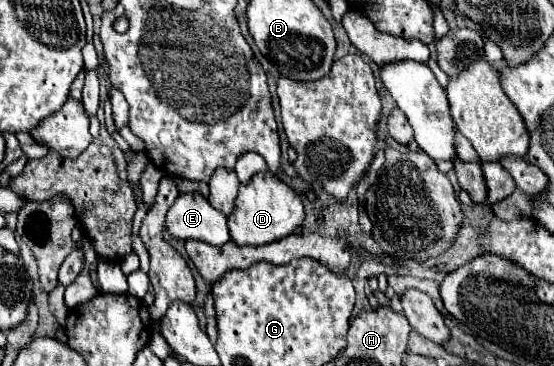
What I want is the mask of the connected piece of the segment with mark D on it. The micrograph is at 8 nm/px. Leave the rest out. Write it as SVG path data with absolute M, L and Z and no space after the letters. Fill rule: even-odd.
M266 171L254 175L254 181L248 185L240 185L236 197L236 211L228 217L230 239L238 245L266 245L278 239L284 239L302 225L304 221L304 205L294 189L290 189L278 175Z

